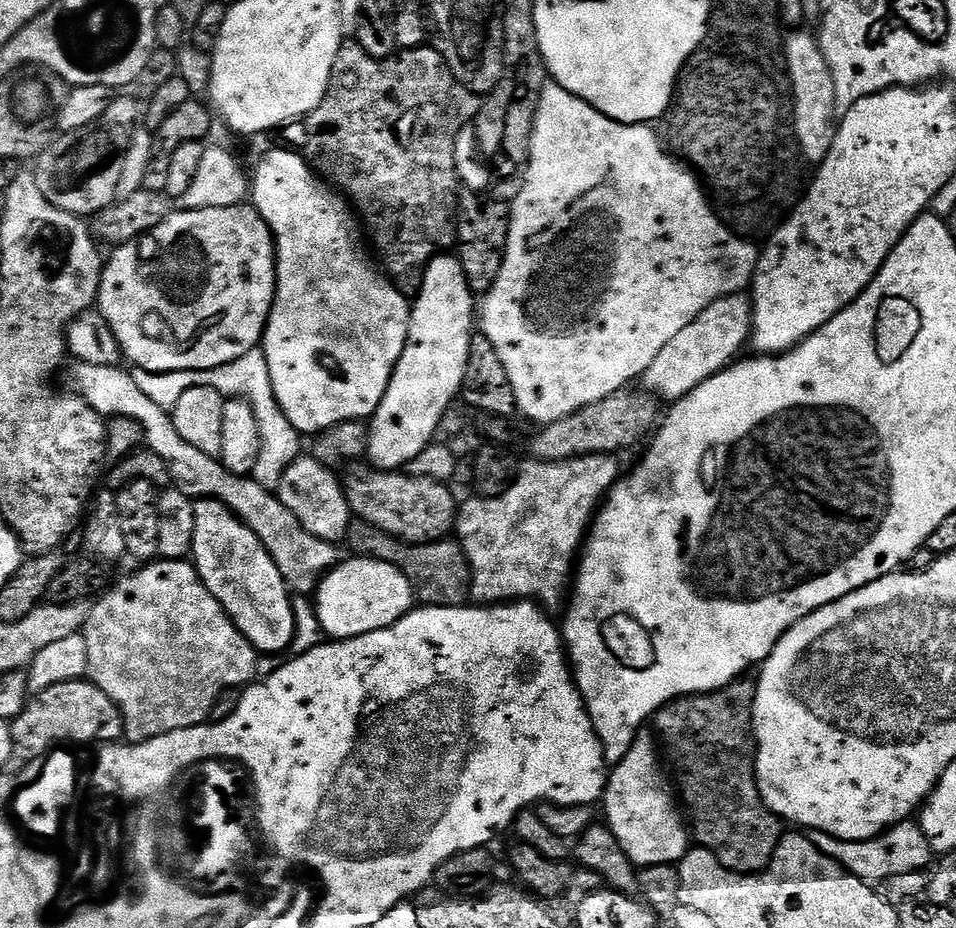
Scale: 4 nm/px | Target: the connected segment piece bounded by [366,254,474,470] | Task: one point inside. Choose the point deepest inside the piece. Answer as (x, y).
(430, 375)

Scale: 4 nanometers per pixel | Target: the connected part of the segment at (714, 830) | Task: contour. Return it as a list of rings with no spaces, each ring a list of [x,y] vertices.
[[[745,674],[730,681],[725,688],[701,692],[698,696],[679,696],[677,700],[662,705],[654,717],[655,735],[667,767],[670,772],[672,767],[676,775],[675,787],[686,813],[691,839],[699,847],[714,852],[723,868],[741,874],[763,872],[772,860],[774,850],[780,845],[782,835],[782,821],[769,810],[756,781],[756,741],[752,727],[756,682],[755,675]]]

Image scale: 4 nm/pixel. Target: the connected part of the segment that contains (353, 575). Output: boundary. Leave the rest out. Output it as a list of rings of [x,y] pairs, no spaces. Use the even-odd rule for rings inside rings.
[[[363,558],[345,559],[327,572],[314,593],[315,600],[316,616],[328,635],[325,637],[332,640],[349,640],[394,626],[414,607],[410,582],[397,568]]]

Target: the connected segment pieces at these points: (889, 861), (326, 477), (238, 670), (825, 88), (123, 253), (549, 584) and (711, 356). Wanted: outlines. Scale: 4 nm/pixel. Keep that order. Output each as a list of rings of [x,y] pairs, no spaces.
[[[916,822],[897,823],[887,832],[877,836],[875,840],[863,842],[835,840],[830,834],[814,831],[809,831],[807,838],[810,842],[814,842],[814,846],[818,846],[818,850],[822,850],[834,860],[839,860],[849,872],[869,882],[883,882],[894,874],[919,872],[927,869],[934,860],[930,842]]]
[[[301,454],[296,461],[282,474],[282,482],[278,489],[280,501],[302,522],[314,538],[322,538],[333,542],[340,542],[348,535],[348,526],[354,517],[348,506],[348,499],[344,496],[344,485],[341,477],[322,462],[318,462],[311,454]]]
[[[160,558],[155,562],[145,563],[141,568],[144,568],[141,572],[136,572],[133,576],[126,577],[125,580],[117,579],[111,585],[110,590],[105,591],[95,601],[97,604],[93,603],[89,607],[88,617],[82,629],[82,635],[86,642],[86,658],[88,659],[87,679],[91,680],[94,686],[98,686],[98,690],[110,694],[110,698],[118,706],[124,719],[123,739],[130,744],[141,744],[150,738],[170,734],[174,730],[186,730],[205,723],[211,717],[212,707],[218,694],[222,694],[228,688],[243,689],[253,683],[258,659],[258,653],[252,643],[234,627],[232,619],[226,614],[226,610],[220,605],[218,598],[214,598],[214,594],[210,594],[210,590],[206,590],[206,586],[200,581],[195,564],[187,559],[165,560]]]
[[[808,30],[793,31],[785,39],[784,58],[788,61],[788,80],[792,84],[796,141],[800,144],[800,155],[809,165],[819,166],[826,154],[830,154],[830,146],[834,146],[838,123],[830,66],[822,54],[817,37],[813,33],[811,36]]]
[[[242,203],[225,208],[190,208],[179,211],[169,211],[167,218],[150,233],[152,248],[147,248],[140,240],[119,245],[113,251],[116,253],[107,257],[104,273],[100,276],[98,311],[120,344],[123,359],[147,372],[209,372],[212,368],[226,366],[226,362],[242,358],[242,354],[263,341],[264,328],[268,325],[268,315],[272,312],[272,303],[276,297],[276,241],[272,238],[268,223],[260,217],[255,206]]]
[[[612,454],[576,456],[572,460],[532,458],[529,464],[519,465],[516,479],[501,496],[475,498],[461,503],[454,532],[472,568],[471,599],[480,606],[517,600],[533,600],[549,609],[558,607],[560,599],[562,604],[574,572],[574,561],[581,551],[594,513],[608,489],[621,479],[622,471],[616,460],[619,459]]]
[[[747,295],[723,296],[698,314],[690,326],[684,327],[675,338],[666,342],[658,358],[650,362],[642,377],[643,391],[661,401],[675,402],[690,394],[711,376],[717,376],[741,355],[752,335],[752,301]]]

